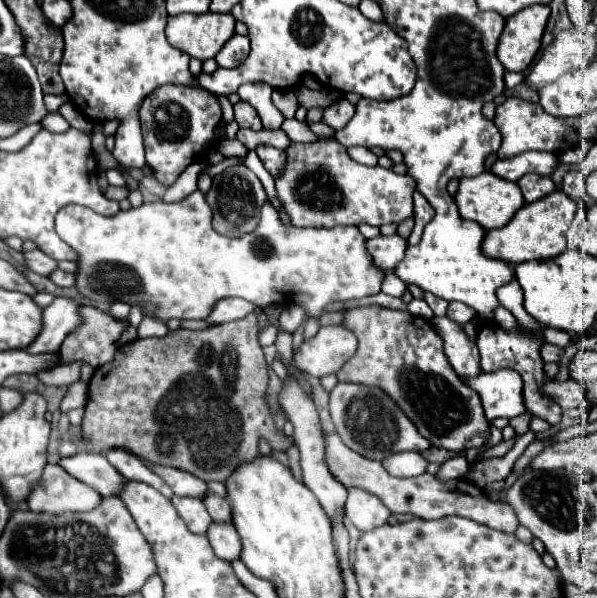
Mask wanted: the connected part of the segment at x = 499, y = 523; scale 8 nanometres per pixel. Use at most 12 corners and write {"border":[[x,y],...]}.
{"border":[[322,432],[332,476],[394,514],[452,514],[514,532],[508,502],[462,478],[394,478],[378,460]]}

